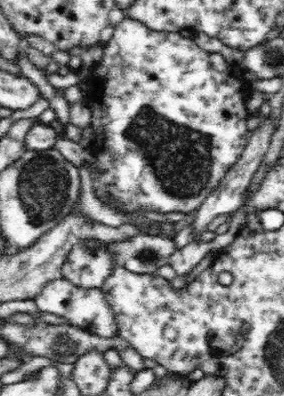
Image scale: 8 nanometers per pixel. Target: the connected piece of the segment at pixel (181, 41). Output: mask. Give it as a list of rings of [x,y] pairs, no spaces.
[[[125,17],[117,26],[111,39],[104,42],[103,55],[99,66],[95,68],[93,79],[101,92],[91,92],[91,100],[99,100],[101,106],[101,122],[91,122],[94,130],[93,146],[94,166],[90,172],[90,180],[94,185],[94,194],[106,206],[117,207],[122,212],[149,210],[149,212],[184,212],[187,214],[197,210],[200,204],[209,196],[209,193],[219,186],[225,173],[237,162],[250,137],[247,120],[251,117],[245,107],[245,101],[250,90],[245,79],[241,79],[238,68],[225,61],[220,53],[209,53],[201,49],[193,38],[176,32],[159,32],[145,26],[140,20]]]

